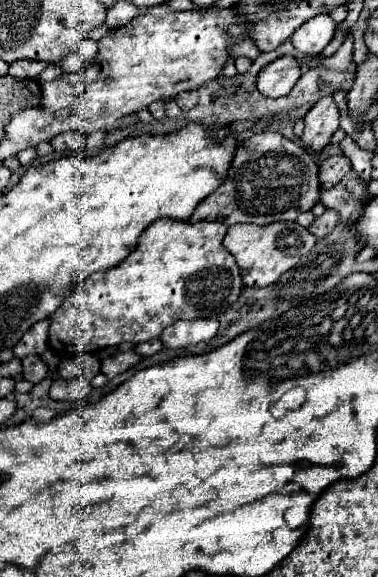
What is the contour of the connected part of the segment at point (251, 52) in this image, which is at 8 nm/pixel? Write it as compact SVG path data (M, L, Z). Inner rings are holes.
M250 39L242 40L237 44L233 44L228 52L229 55L234 59L240 56L246 56L252 61L260 55L257 46L255 46Z

